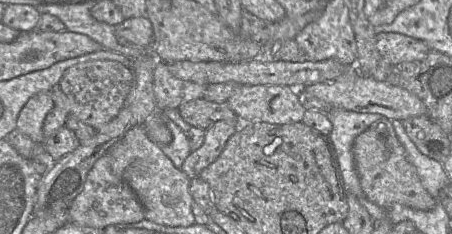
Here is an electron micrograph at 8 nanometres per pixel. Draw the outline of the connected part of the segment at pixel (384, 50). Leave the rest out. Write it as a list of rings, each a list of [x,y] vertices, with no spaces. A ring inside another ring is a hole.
[[[378,32],[376,47],[380,55],[392,65],[419,63],[431,51],[423,41],[397,32]]]

